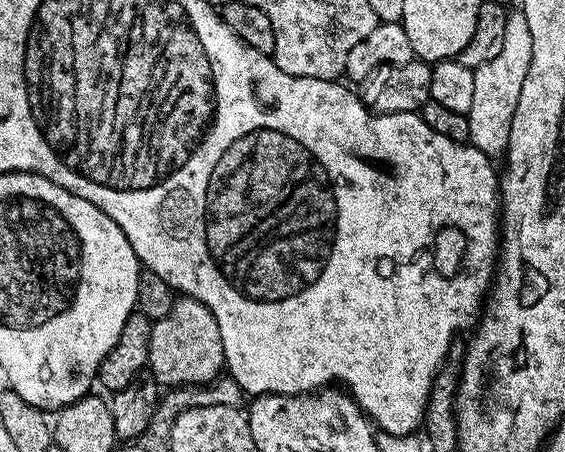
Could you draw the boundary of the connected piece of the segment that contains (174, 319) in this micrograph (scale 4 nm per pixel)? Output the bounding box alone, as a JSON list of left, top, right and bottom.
[147,297,225,388]

